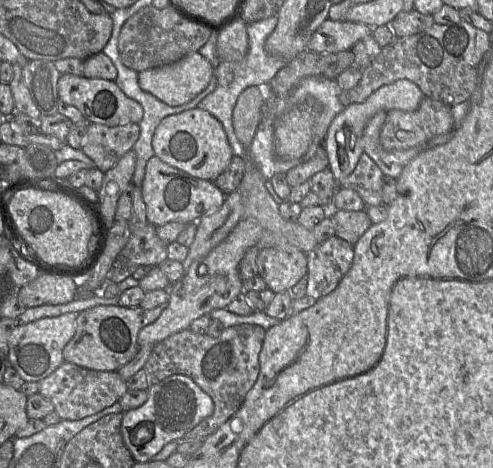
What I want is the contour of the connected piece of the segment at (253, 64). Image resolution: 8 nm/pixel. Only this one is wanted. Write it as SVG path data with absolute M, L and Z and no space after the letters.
M271 16L255 22L247 23L249 48L246 56L241 61L220 61L215 69L218 79L217 86L213 92L203 98L197 107L211 113L222 124L227 135L233 155L245 158L246 149L239 141L233 127L233 109L240 93L250 86L261 86L269 84L276 73L289 61L282 57L269 55L266 51L266 40L277 26L277 16Z

